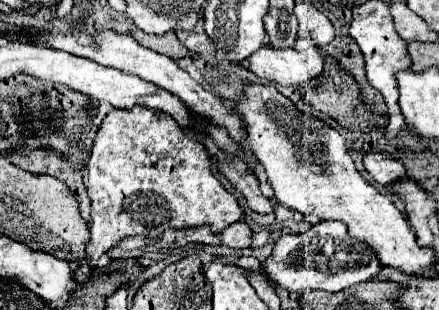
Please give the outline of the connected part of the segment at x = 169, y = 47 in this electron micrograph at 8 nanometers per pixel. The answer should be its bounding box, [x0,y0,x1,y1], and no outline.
[132,28,188,58]

